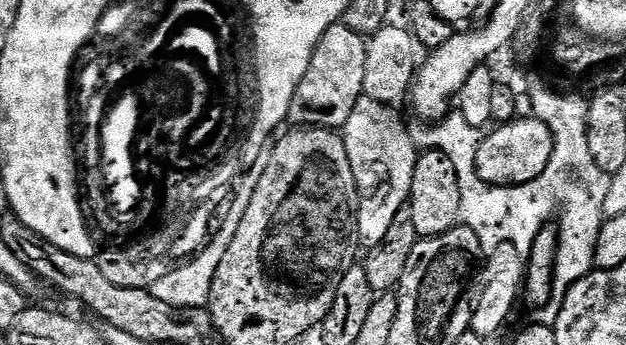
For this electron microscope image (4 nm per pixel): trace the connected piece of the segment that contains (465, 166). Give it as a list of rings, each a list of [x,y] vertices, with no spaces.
[[[535,83],[529,91],[530,112],[538,121],[547,124],[552,133],[553,149],[547,171],[529,183],[519,185],[493,185],[477,173],[478,147],[482,130],[471,127],[460,110],[447,113],[435,124],[415,121],[409,125],[409,134],[418,150],[440,149],[455,166],[459,178],[460,222],[468,226],[479,238],[482,252],[489,254],[505,242],[511,243],[521,257],[528,258],[531,246],[539,231],[546,228],[553,215],[559,211],[561,218],[555,222],[557,230],[557,262],[553,278],[553,298],[536,310],[536,320],[552,327],[561,310],[561,298],[569,288],[595,266],[595,251],[599,243],[601,227],[606,220],[603,202],[607,199],[610,174],[595,163],[587,140],[586,119],[589,101],[577,97],[563,97]]]

